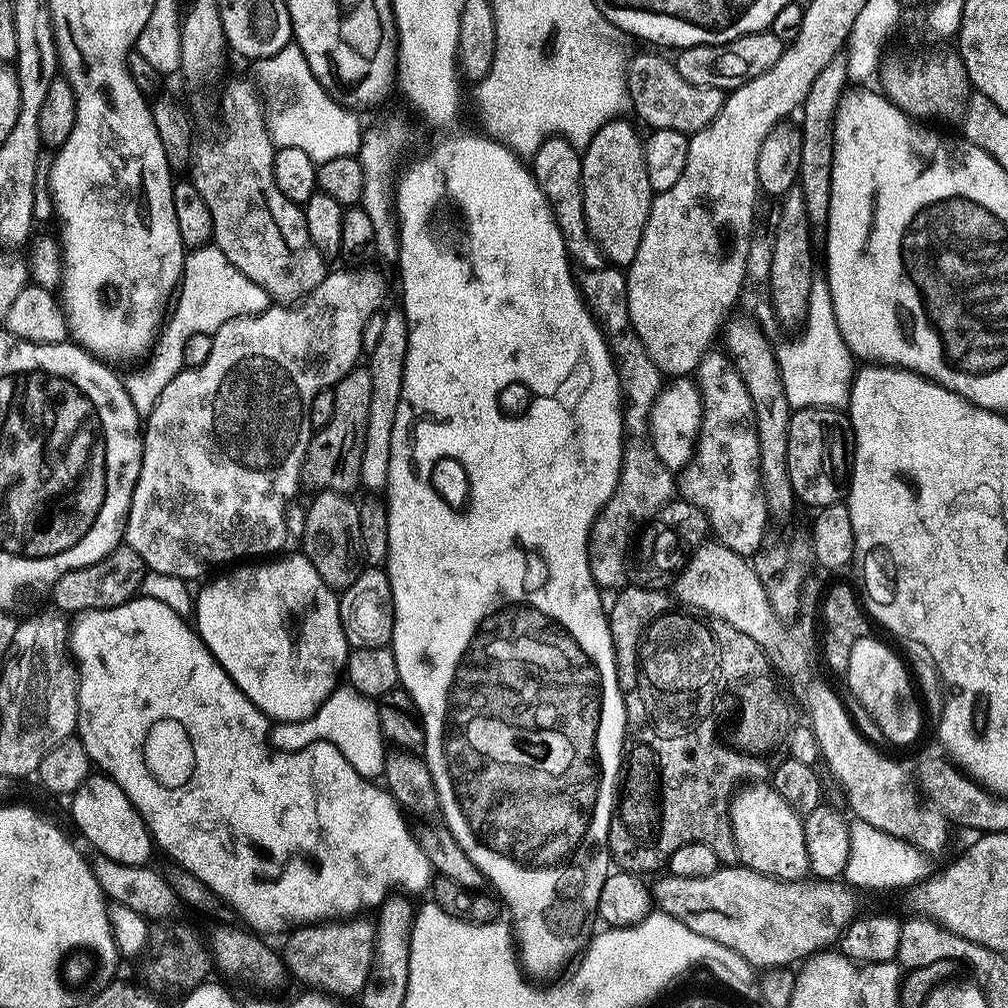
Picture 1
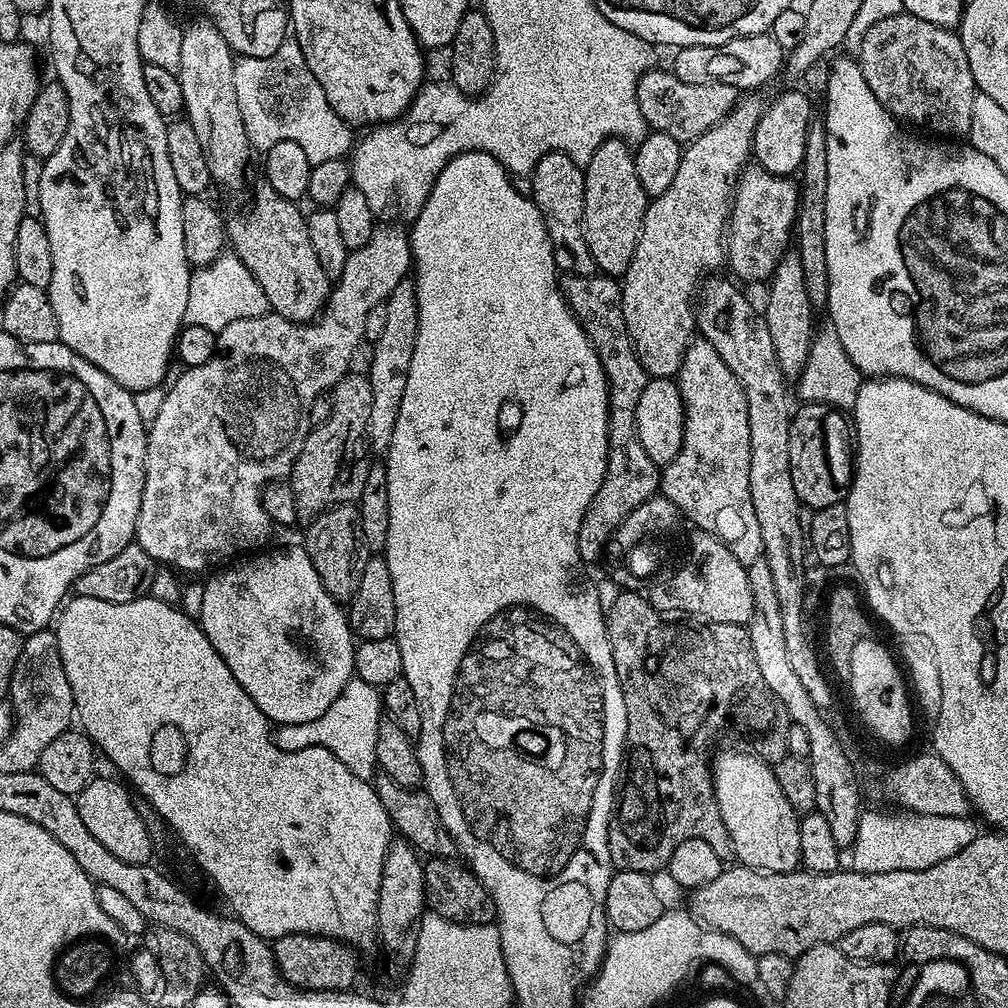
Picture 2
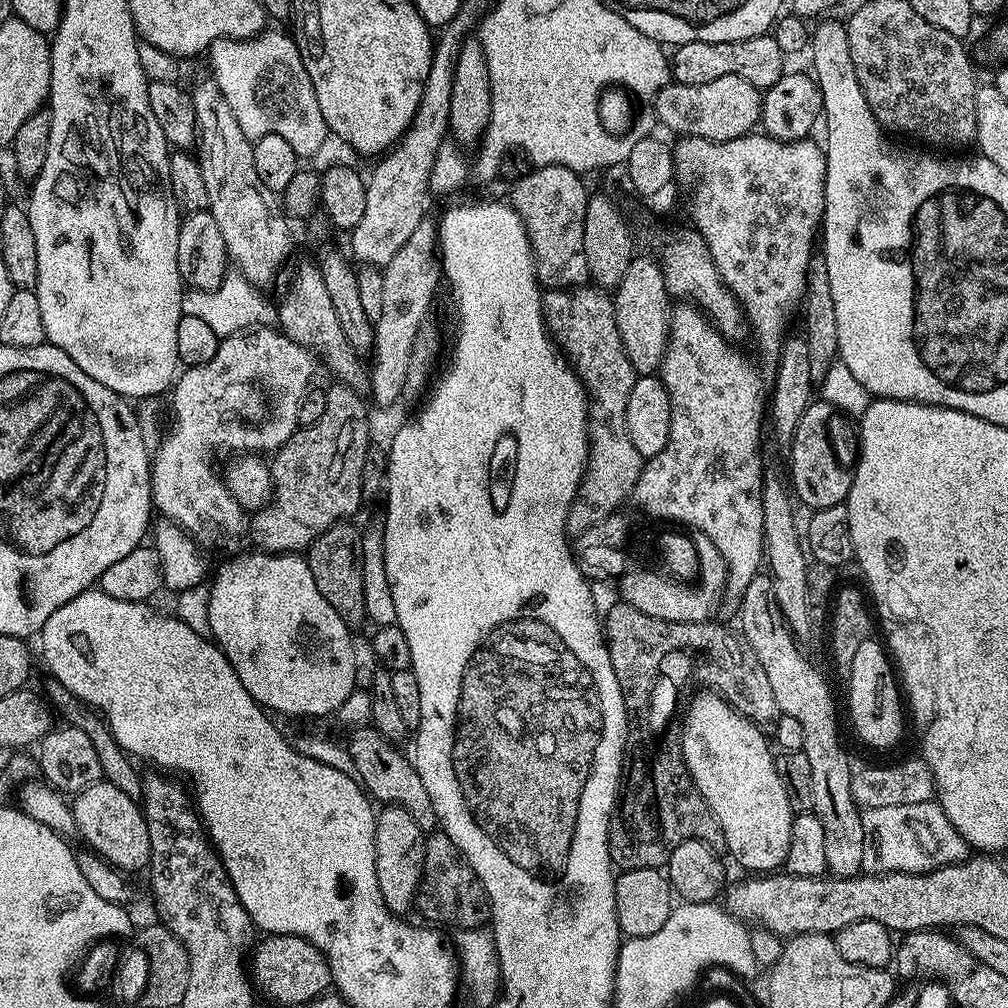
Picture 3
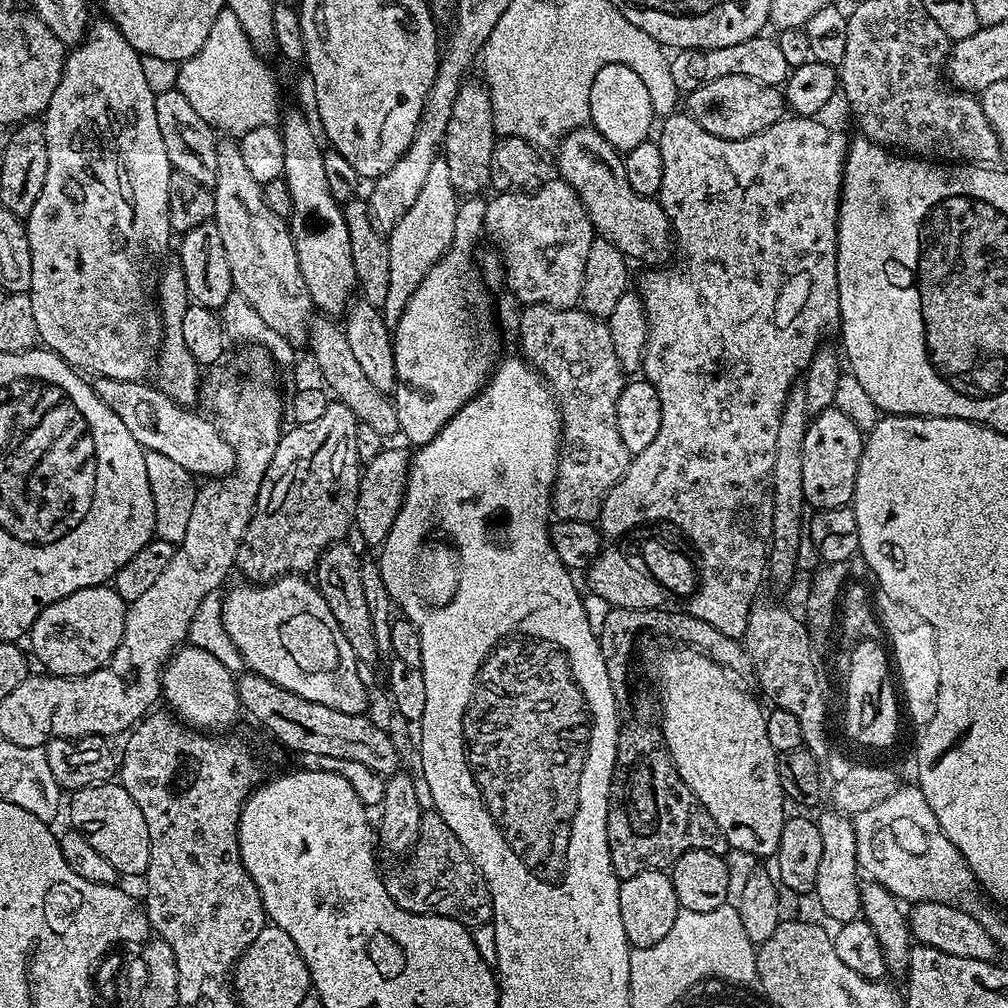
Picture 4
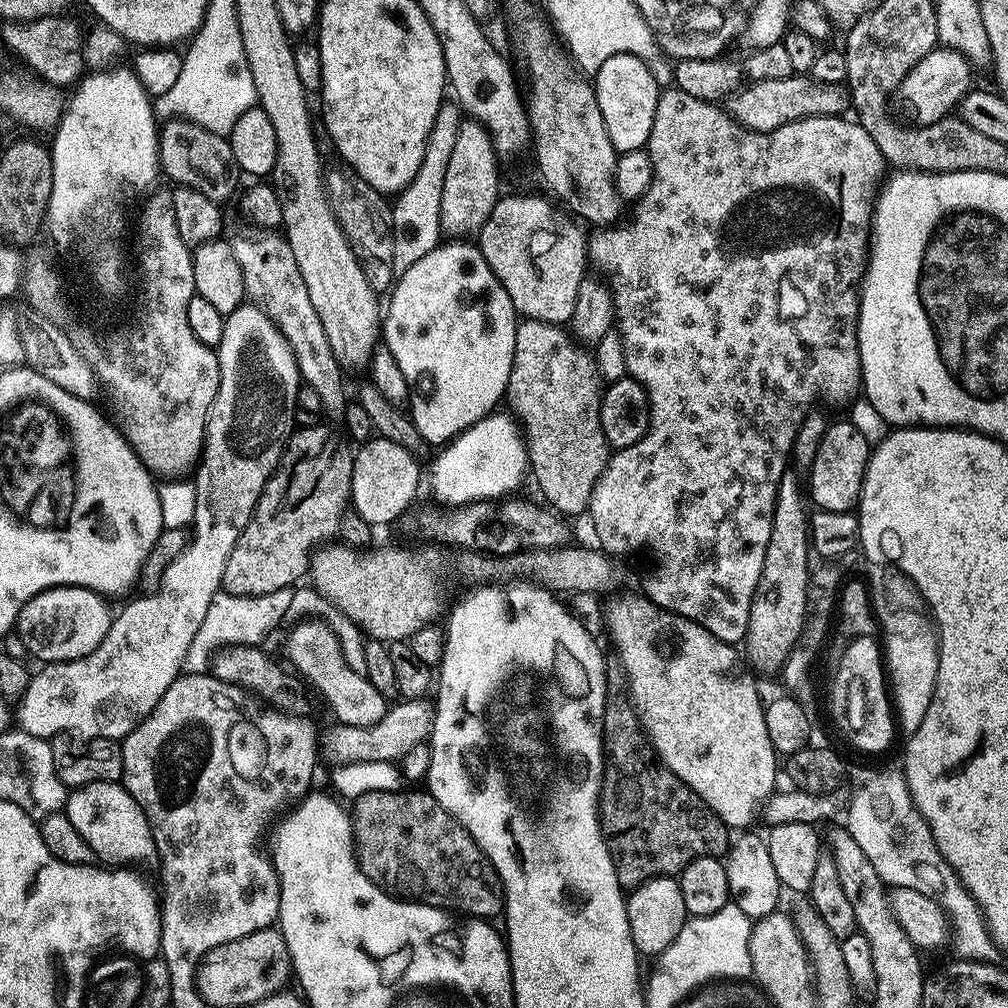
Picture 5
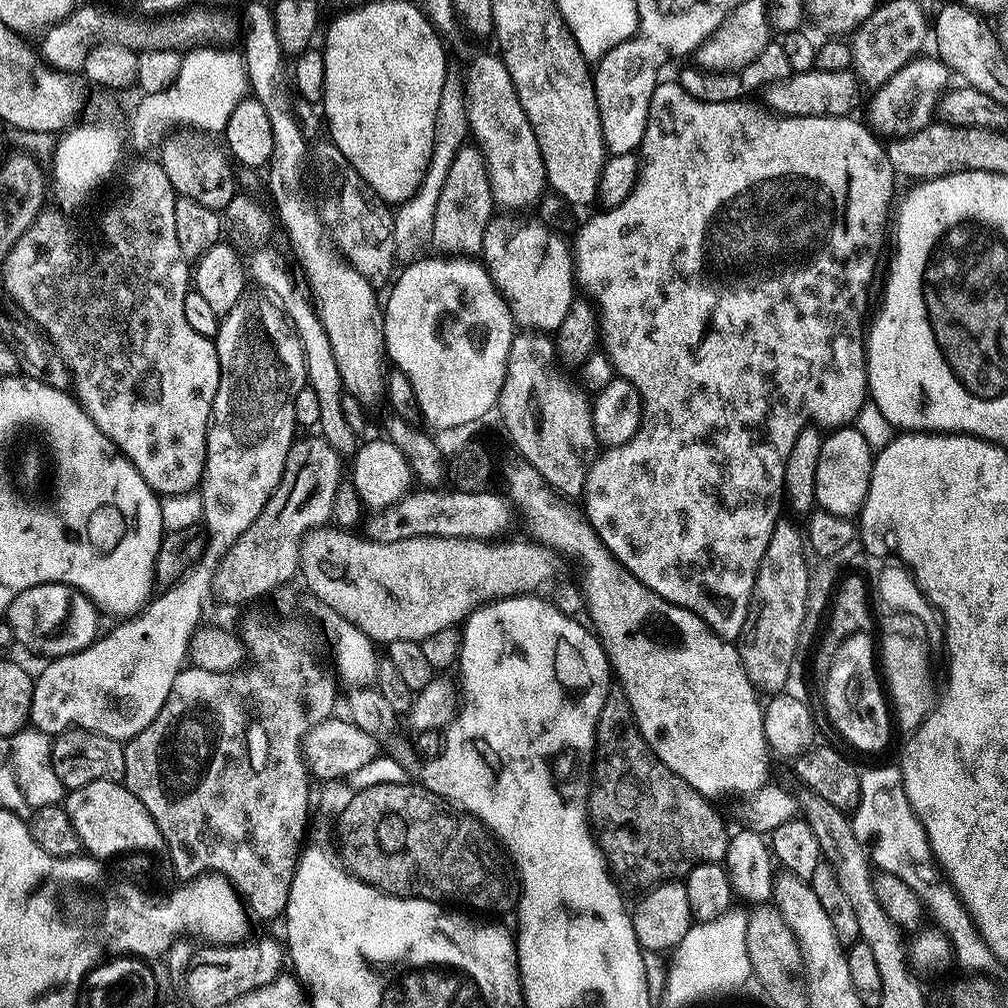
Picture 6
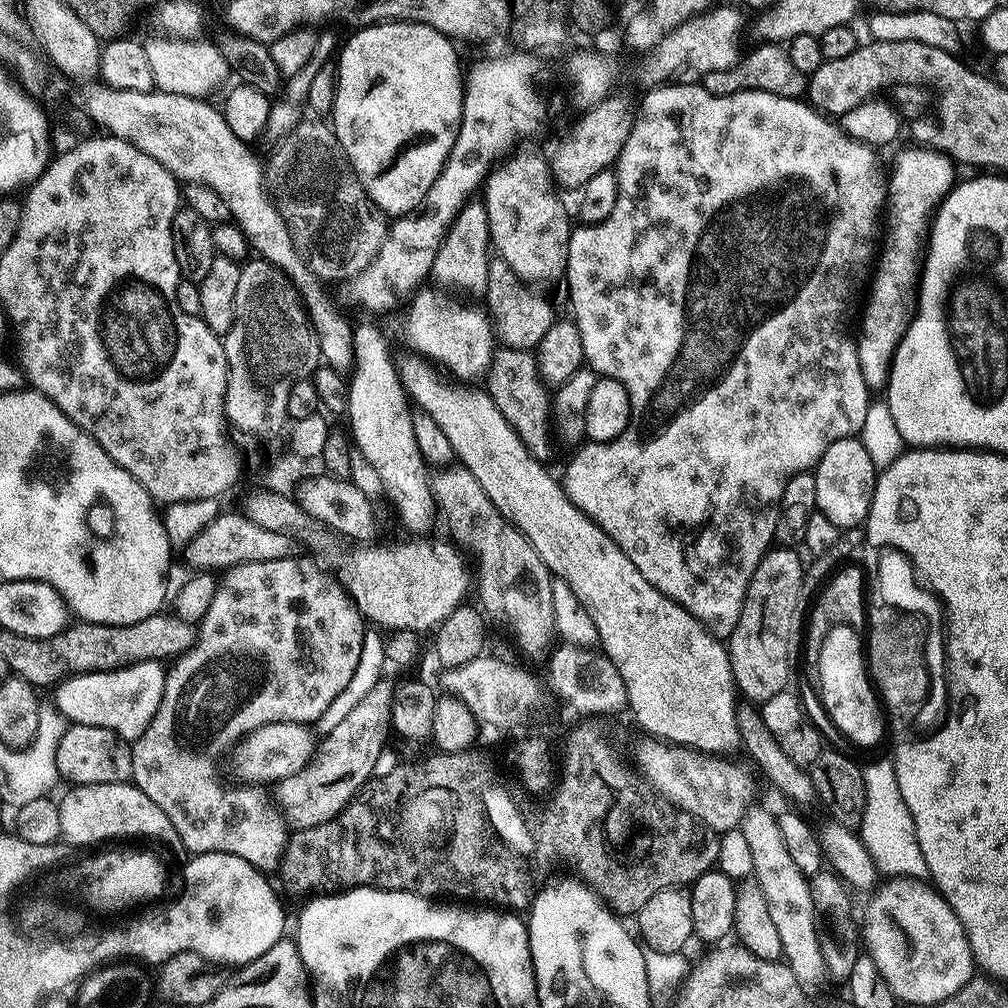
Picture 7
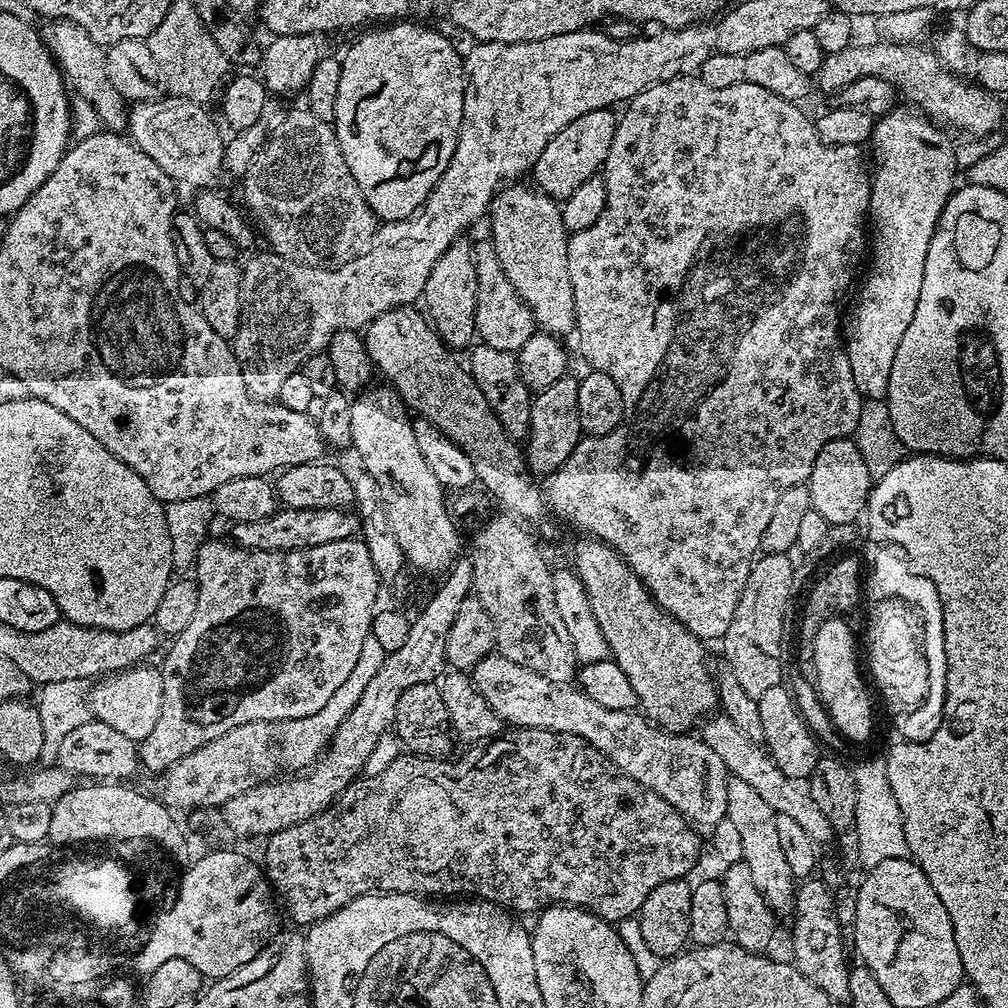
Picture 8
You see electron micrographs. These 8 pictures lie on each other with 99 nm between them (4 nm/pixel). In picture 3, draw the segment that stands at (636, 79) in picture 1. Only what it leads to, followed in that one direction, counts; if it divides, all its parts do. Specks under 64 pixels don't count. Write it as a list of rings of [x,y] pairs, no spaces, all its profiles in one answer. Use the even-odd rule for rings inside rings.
[[[726,74],[726,78],[714,78],[714,82],[702,82],[702,86],[686,86],[670,82],[658,90],[654,107],[656,118],[677,137],[697,136],[707,140],[733,140],[747,136],[752,127],[760,124],[761,89],[755,88],[746,78]]]

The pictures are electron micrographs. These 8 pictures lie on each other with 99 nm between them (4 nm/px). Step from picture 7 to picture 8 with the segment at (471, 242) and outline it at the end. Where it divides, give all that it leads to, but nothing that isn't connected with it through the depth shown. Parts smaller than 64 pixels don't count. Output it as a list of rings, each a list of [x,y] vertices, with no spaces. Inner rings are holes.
[[[464,238],[454,241],[450,250],[434,262],[434,270],[430,270],[430,278],[426,278],[422,297],[422,308],[428,323],[449,350],[467,349],[476,336],[476,258],[473,245],[468,245],[466,241]]]

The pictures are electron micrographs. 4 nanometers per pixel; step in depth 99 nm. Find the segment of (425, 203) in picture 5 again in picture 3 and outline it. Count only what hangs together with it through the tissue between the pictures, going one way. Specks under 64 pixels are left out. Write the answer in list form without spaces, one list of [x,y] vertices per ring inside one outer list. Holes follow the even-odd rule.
[[[426,218],[423,220],[419,226],[414,229],[414,234],[410,234],[410,238],[406,241],[406,246],[402,246],[402,250],[398,250],[398,254],[394,254],[394,258],[390,258],[388,264],[383,265],[382,268],[384,277],[382,278],[382,314],[378,317],[378,320],[375,322],[375,341],[372,347],[372,364],[370,360],[370,396],[373,396],[382,407],[388,408],[396,399],[403,397],[405,395],[405,388],[407,386],[407,374],[411,366],[412,352],[415,350],[417,340],[420,339],[422,335],[422,329],[424,327],[424,319],[428,316],[428,311],[432,308],[432,299],[436,296],[436,287],[441,287],[442,284],[442,269],[438,259],[438,228],[435,223],[431,224],[431,219]]]

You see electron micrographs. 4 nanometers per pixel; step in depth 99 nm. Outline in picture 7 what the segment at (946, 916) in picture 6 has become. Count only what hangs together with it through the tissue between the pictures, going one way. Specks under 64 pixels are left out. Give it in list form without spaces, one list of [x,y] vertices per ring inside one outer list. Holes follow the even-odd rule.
[[[876,760],[873,764],[864,764],[864,813],[858,822],[858,835],[866,846],[870,858],[874,858],[877,869],[885,872],[888,878],[907,878],[920,882],[928,876],[926,858],[922,858],[922,846],[918,846],[918,838],[914,830],[914,818],[910,818],[910,810],[906,802],[902,802],[902,790],[898,790],[898,778],[892,760]]]

